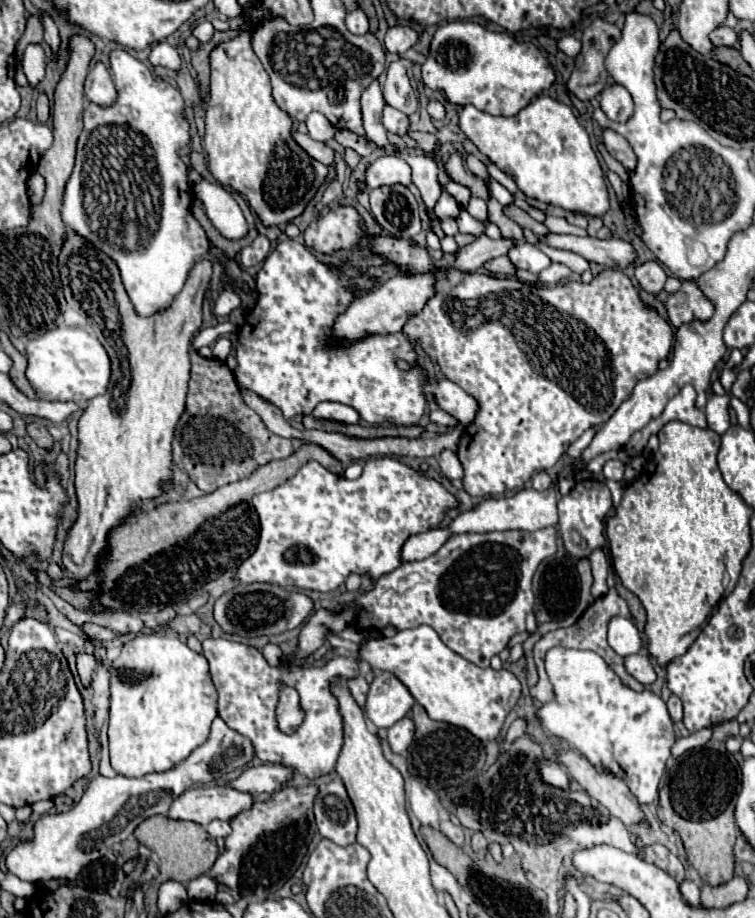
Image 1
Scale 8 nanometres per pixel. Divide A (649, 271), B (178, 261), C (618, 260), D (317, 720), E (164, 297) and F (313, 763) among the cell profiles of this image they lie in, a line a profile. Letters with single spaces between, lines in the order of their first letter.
A
B E
C
D F

